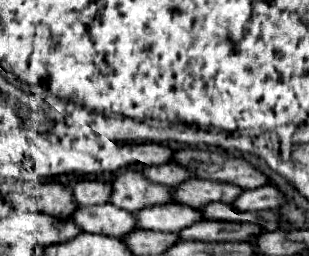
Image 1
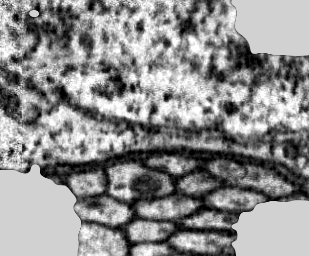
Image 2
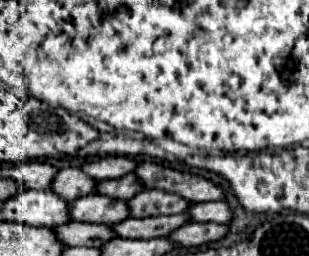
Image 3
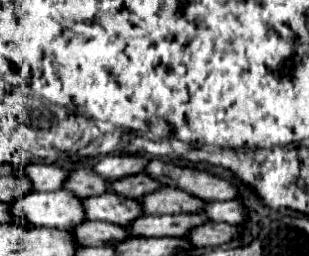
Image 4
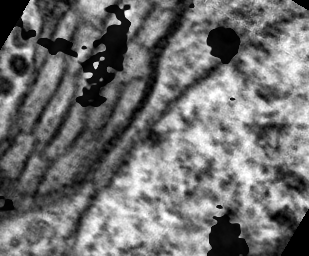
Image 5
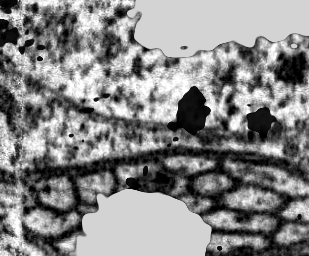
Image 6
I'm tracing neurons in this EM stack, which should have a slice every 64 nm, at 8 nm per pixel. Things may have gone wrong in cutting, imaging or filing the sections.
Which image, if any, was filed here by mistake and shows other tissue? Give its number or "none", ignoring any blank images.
none

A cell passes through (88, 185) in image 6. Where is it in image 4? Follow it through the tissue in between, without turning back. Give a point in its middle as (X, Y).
(46, 178)

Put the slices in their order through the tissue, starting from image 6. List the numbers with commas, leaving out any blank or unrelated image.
6, 2, 1, 5, 4, 3

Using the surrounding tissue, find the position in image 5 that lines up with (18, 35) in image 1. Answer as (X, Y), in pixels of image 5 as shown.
(289, 66)

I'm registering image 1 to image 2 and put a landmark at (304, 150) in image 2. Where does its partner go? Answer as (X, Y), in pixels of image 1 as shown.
(290, 140)

